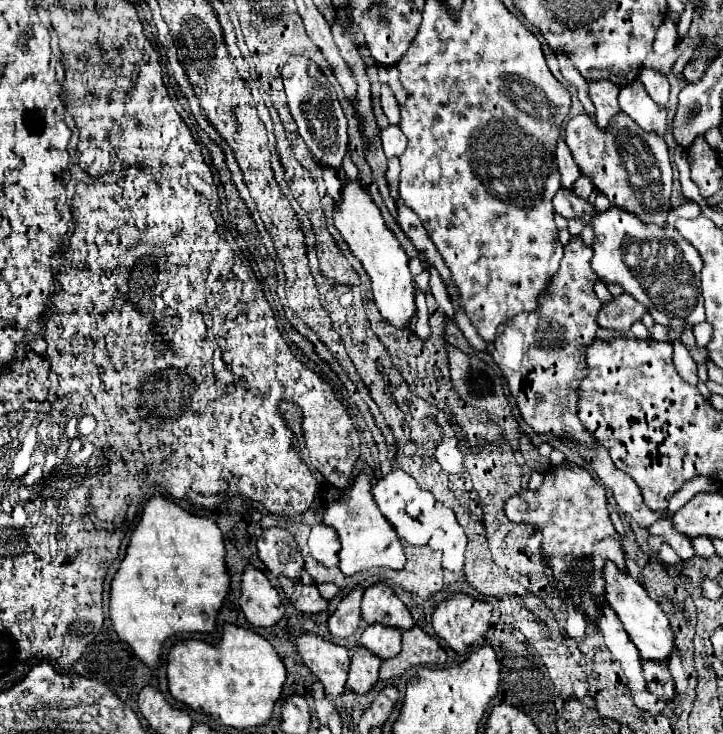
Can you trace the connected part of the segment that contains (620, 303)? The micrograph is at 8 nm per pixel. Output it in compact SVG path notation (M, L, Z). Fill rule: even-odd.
M621 294L615 298L611 304L605 304L597 316L599 326L609 328L609 330L619 330L619 332L629 332L635 322L643 318L647 308L633 300L633 296Z

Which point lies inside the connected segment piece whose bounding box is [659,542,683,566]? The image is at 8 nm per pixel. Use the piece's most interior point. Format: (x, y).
(666, 553)

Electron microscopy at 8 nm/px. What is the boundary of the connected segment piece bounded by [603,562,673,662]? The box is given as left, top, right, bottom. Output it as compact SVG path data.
M605 562L603 578L605 578L605 598L615 610L615 614L619 616L619 620L623 622L625 632L629 634L633 644L639 648L641 658L665 662L673 650L673 632L669 630L667 614L653 598L649 598L647 590L627 570L619 570L615 564Z

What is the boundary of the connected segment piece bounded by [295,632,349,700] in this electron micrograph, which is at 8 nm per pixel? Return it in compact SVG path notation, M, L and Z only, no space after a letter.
M301 634L295 640L295 648L303 658L303 664L319 678L325 688L325 696L335 700L347 680L349 670L349 654L343 646L335 642L327 642L317 634Z

